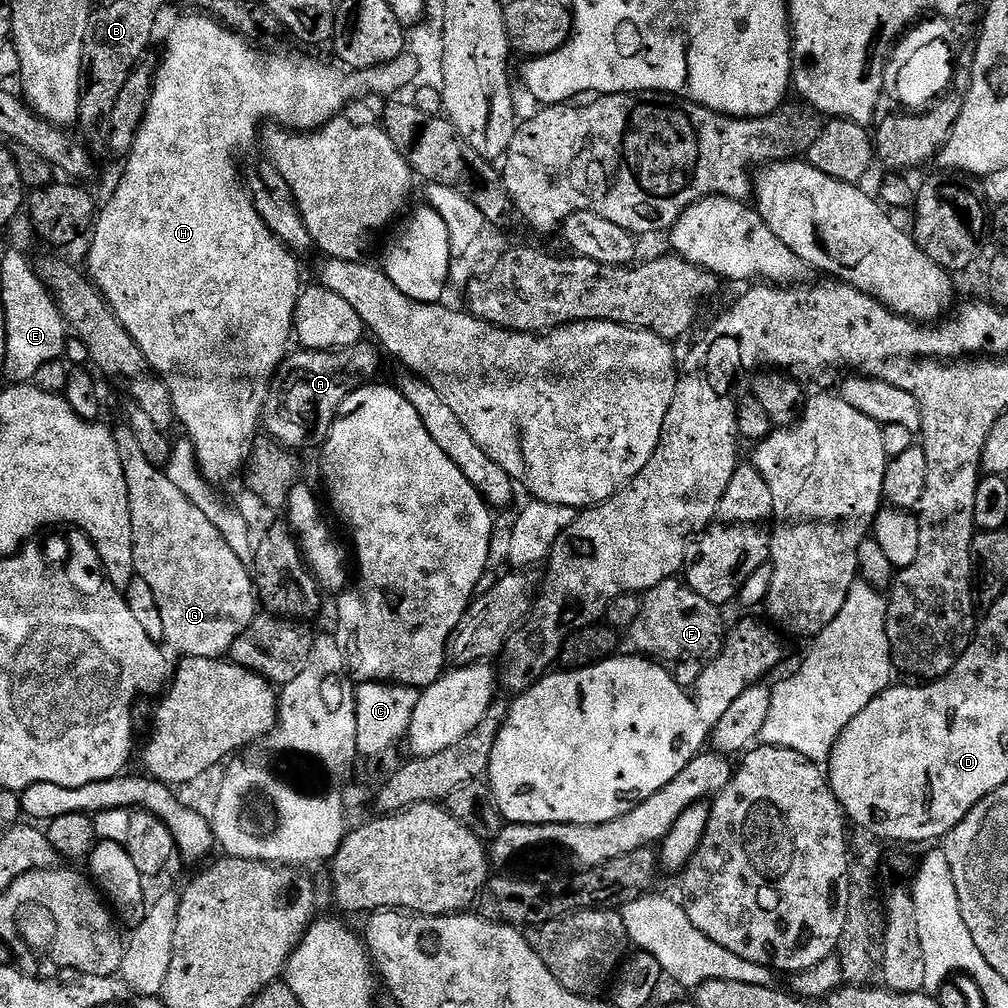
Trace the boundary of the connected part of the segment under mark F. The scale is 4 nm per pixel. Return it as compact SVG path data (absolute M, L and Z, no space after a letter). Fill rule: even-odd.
M683 579L664 580L658 586L643 593L640 613L630 629L632 640L636 643L635 651L661 665L671 666L675 669L675 678L681 686L695 685L705 668L724 649L726 627L724 628L724 620L720 617L720 612L721 609L717 605L706 602L706 598L702 598L694 589L688 587Z

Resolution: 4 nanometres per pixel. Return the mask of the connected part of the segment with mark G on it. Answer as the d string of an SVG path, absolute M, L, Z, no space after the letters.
M127 426L117 427L114 432L120 462L126 474L126 486L130 498L130 514L134 530L134 566L136 575L145 580L153 590L158 613L165 630L163 643L169 649L180 652L181 657L214 658L227 657L232 643L252 624L258 614L256 585L249 567L242 564L234 550L220 532L219 523L212 520L167 476L167 471L146 462L146 454L134 438L134 430Z

